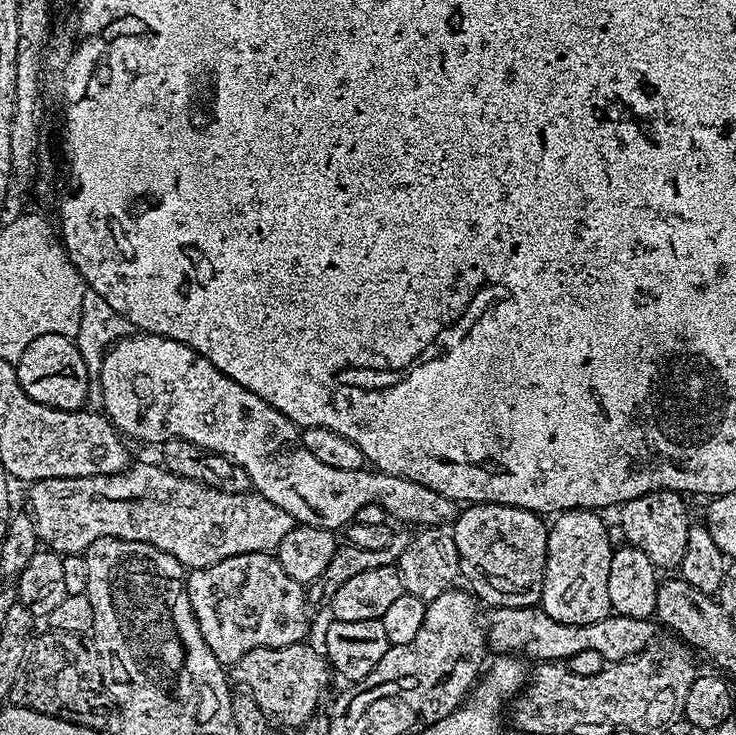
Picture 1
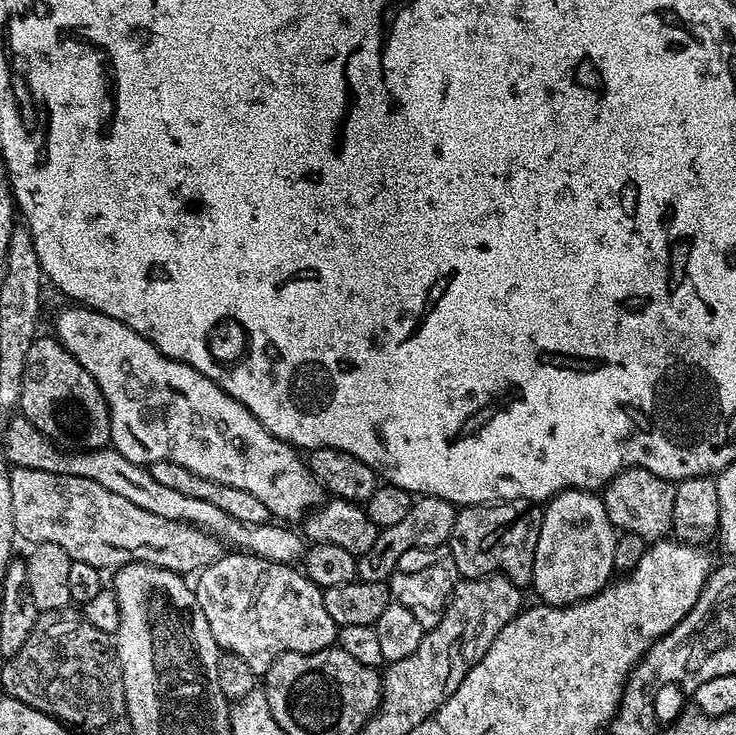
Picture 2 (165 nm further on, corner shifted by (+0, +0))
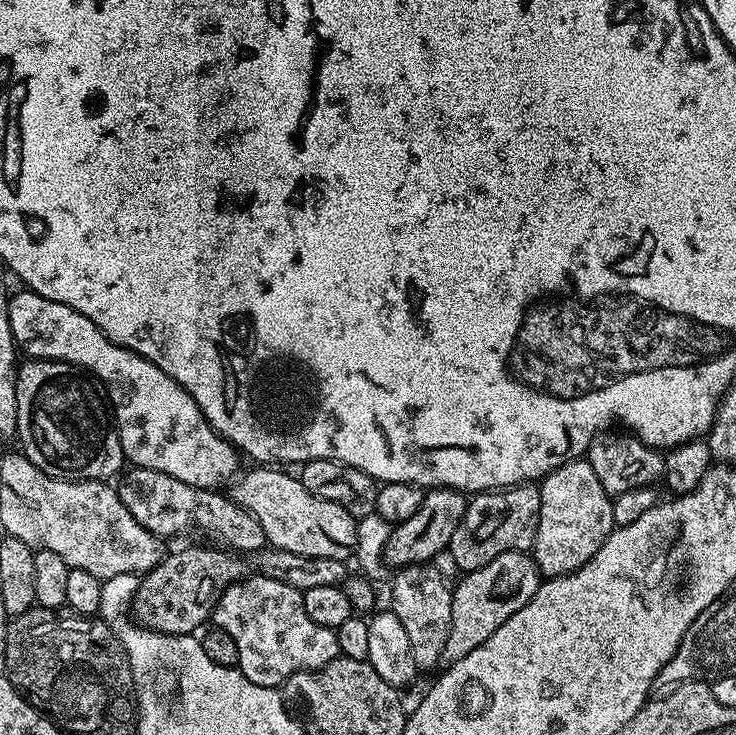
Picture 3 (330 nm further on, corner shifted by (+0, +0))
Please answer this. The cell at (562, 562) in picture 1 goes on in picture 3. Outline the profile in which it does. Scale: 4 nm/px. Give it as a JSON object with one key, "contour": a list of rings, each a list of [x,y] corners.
{"contour":[[[587,459],[568,460],[558,466],[538,484],[540,490],[540,521],[530,555],[536,561],[541,577],[565,576],[577,572],[606,542],[614,527],[612,523],[613,497],[602,490],[598,474]]]}

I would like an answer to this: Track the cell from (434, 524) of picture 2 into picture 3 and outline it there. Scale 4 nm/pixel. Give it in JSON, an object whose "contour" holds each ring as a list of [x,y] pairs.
{"contour":[[[457,488],[431,489],[423,497],[418,510],[389,531],[388,541],[384,544],[383,563],[393,564],[393,569],[399,570],[410,564],[435,561],[447,549],[450,538],[454,538],[454,530],[458,530],[458,522],[462,522],[467,509],[465,493]]]}

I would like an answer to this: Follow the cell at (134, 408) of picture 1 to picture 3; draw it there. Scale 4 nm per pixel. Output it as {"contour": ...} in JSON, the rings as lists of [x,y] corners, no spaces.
{"contour":[[[20,290],[17,296],[15,293],[8,301],[8,321],[12,339],[25,357],[33,360],[64,360],[91,372],[102,381],[108,391],[116,428],[120,432],[122,450],[135,467],[158,470],[162,474],[170,474],[170,478],[178,478],[178,482],[213,490],[219,489],[223,480],[231,481],[237,475],[238,449],[212,429],[191,394],[161,368],[154,366],[154,362],[142,358],[137,352],[131,352],[121,344],[114,343],[104,331],[94,326],[94,322],[90,322],[90,318],[78,314],[78,310],[62,302],[47,300],[36,292]]]}

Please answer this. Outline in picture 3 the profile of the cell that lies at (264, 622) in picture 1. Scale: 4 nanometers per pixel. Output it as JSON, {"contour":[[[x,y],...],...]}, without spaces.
{"contour":[[[248,574],[244,579],[231,584],[216,604],[214,624],[215,627],[226,630],[230,638],[234,638],[234,643],[238,646],[240,673],[258,686],[279,689],[294,674],[318,670],[340,655],[336,629],[318,626],[318,622],[306,615],[304,593],[269,576]]]}

